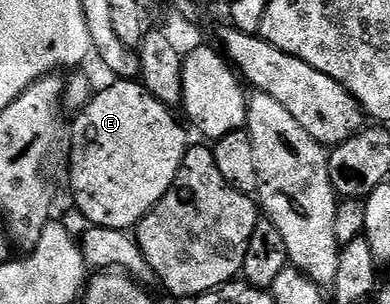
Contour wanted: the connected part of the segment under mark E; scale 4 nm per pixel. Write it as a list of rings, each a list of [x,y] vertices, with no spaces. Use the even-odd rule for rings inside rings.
[[[118,79],[113,82],[107,89],[100,88],[91,96],[90,100],[85,104],[84,108],[77,115],[78,125],[82,129],[86,129],[86,142],[73,142],[72,148],[68,153],[68,165],[70,161],[70,189],[74,192],[73,204],[83,213],[84,216],[91,221],[93,226],[108,227],[109,229],[125,229],[133,230],[139,221],[144,219],[144,215],[148,215],[148,211],[152,211],[152,207],[156,207],[156,203],[160,203],[160,199],[164,199],[164,195],[168,195],[168,191],[172,187],[172,183],[178,178],[180,167],[184,163],[184,157],[188,148],[188,140],[186,141],[187,126],[174,118],[175,110],[171,106],[160,103],[160,99],[156,99],[146,90],[145,85],[134,79]]]

